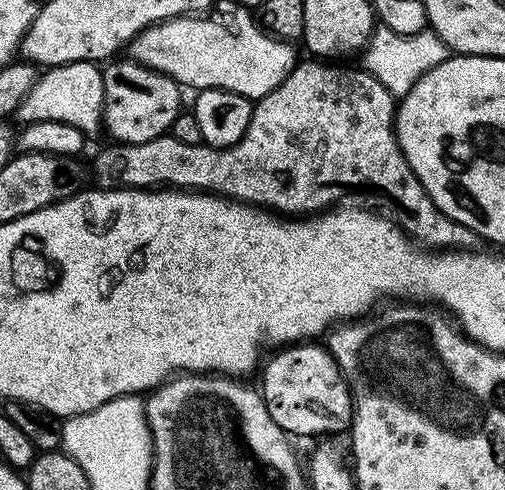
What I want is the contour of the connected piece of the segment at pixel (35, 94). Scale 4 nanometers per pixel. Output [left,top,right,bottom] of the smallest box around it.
[16,60,104,138]

